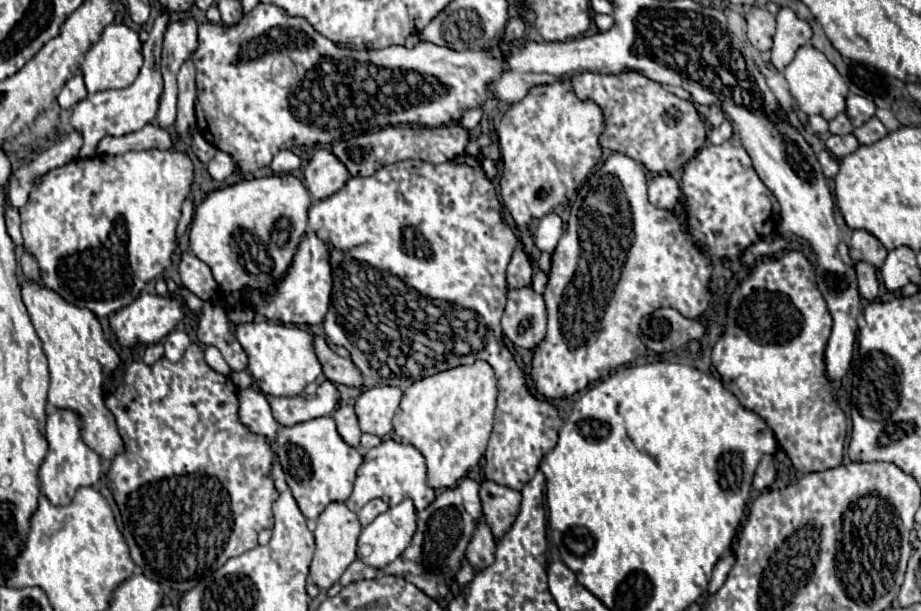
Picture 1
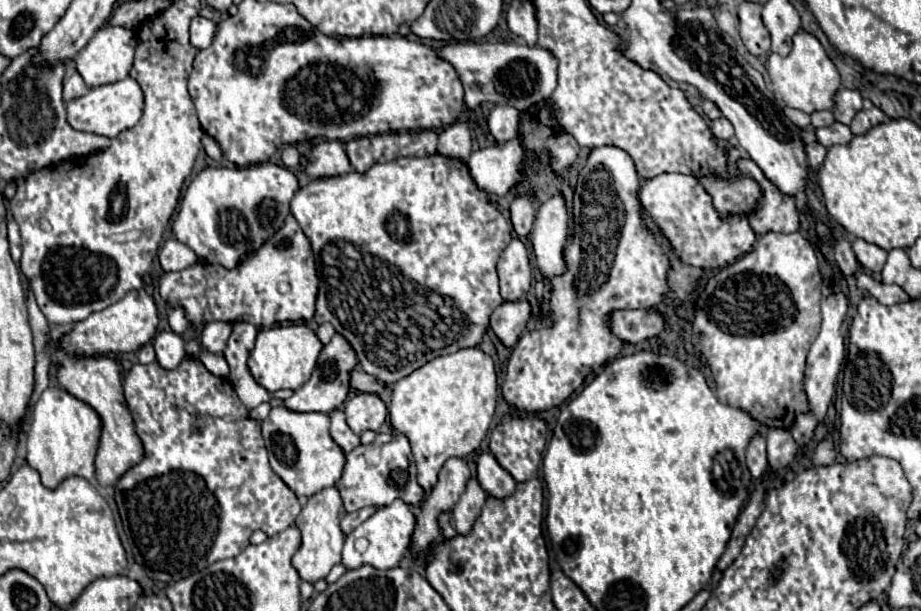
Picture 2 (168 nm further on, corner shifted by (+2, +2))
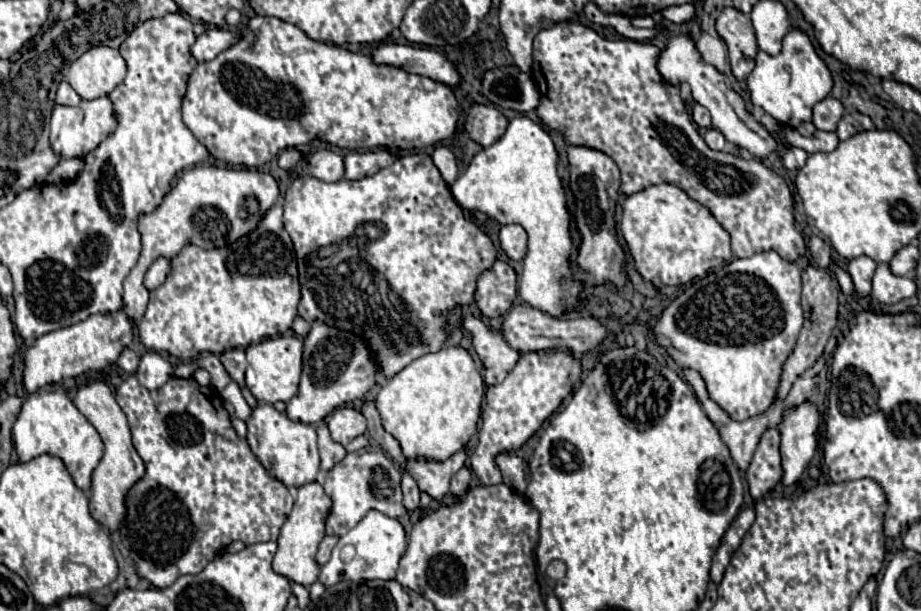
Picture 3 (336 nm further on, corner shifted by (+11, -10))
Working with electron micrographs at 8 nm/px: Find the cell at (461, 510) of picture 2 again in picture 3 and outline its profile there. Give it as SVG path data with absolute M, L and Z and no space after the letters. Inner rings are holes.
M460 468L460 470L452 476L452 480L450 480L450 492L454 494L454 498L462 496L462 494L468 490L470 480L472 480L472 474L470 474L468 468Z

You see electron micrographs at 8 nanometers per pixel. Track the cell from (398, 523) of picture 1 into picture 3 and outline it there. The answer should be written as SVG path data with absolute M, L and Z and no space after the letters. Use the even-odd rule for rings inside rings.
M370 510L350 532L340 536L338 544L332 550L330 560L322 566L322 570L318 574L318 582L322 582L324 588L330 588L342 580L392 580L392 578L396 578L398 562L404 556L404 550L406 550L406 532L404 532L402 524L394 518L380 514L378 510Z

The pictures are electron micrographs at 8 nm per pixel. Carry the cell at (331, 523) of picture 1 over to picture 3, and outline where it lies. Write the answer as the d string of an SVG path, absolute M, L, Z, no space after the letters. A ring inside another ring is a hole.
M308 482L296 490L296 500L292 506L292 512L288 514L286 522L280 528L278 534L278 552L272 560L272 568L286 576L288 580L294 580L306 588L310 588L312 582L316 582L316 574L320 574L320 566L316 566L316 550L320 540L324 538L324 522L330 512L332 500L326 496L324 488L318 482Z

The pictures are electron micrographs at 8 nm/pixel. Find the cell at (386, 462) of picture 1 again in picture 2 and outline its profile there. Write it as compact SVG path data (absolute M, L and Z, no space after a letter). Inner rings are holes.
M379 434L375 444L361 444L357 446L357 450L351 450L347 454L341 482L337 482L337 490L341 492L347 512L355 512L363 506L389 506L395 498L401 498L405 504L417 506L425 496L425 490L417 482L417 468L409 440L403 434Z

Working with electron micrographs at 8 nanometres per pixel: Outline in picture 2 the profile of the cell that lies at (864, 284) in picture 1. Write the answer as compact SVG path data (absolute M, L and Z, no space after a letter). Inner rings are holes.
M841 238L841 240L835 240L833 248L835 248L835 260L837 260L841 272L843 272L845 276L853 276L853 274L857 274L859 262L857 262L857 258L855 258L855 252L853 252L851 244L849 244L847 240Z

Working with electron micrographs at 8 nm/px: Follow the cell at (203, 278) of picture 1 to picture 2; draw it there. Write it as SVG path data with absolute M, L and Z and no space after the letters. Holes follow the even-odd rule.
M171 238L171 240L163 242L161 252L159 252L159 262L165 272L177 272L177 270L185 270L193 264L199 264L199 258L189 246Z

